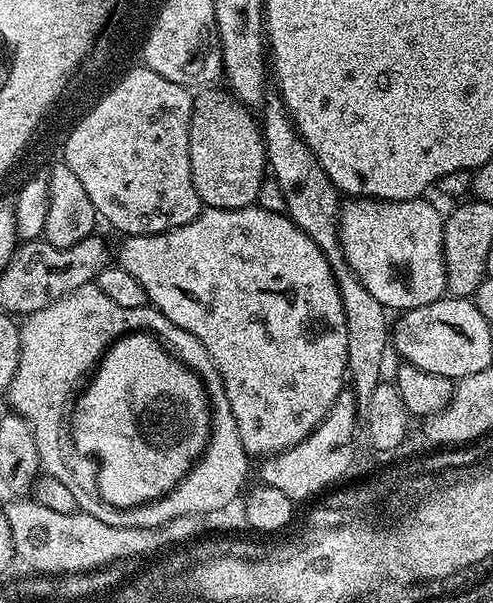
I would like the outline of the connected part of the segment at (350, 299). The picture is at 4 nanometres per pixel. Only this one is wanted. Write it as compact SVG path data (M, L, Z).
M271 92L262 102L261 123L265 138L266 163L272 177L283 189L287 201L289 218L305 235L310 236L328 260L333 278L340 288L343 326L346 331L346 371L358 407L367 408L372 393L380 385L383 375L383 360L389 349L391 326L387 324L388 313L375 296L367 292L364 284L357 280L353 270L345 262L340 238L339 192L325 174L315 155L301 135L298 134L292 118L288 115L285 102L278 93Z

